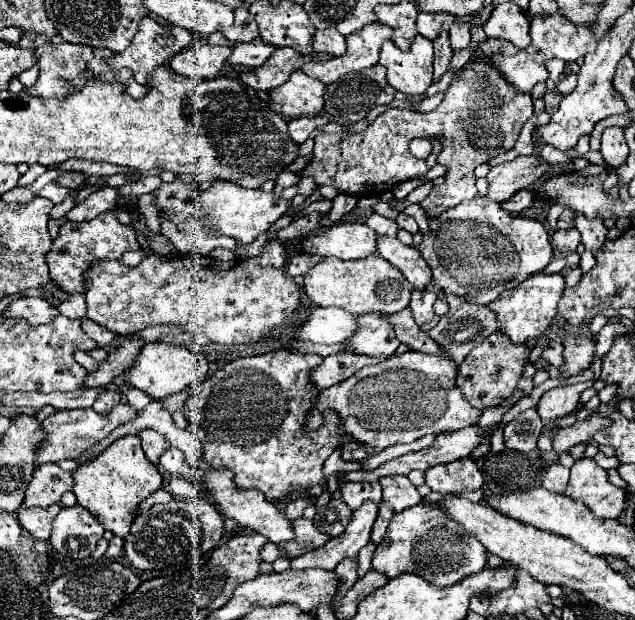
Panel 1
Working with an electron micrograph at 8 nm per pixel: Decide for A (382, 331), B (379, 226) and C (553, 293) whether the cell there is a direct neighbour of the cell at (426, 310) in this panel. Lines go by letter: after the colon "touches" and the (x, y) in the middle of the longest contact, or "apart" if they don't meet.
A: apart
B: apart
C: apart

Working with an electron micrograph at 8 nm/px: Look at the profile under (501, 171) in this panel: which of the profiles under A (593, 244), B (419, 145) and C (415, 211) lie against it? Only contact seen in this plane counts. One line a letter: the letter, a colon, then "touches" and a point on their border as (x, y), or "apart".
A: apart
B: apart
C: apart

